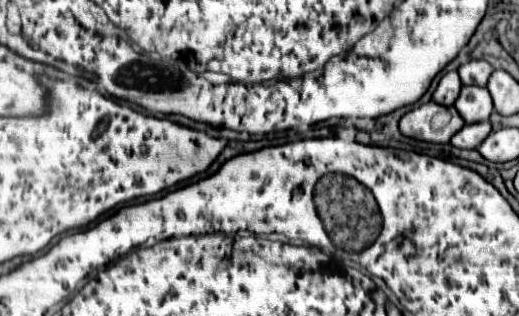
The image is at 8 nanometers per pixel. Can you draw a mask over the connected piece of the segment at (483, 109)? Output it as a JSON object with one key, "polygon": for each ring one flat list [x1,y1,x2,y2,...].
{"polygon":[[462,86,462,92,454,108,464,118,466,124,488,120,494,110,488,88,480,88,480,86]]}

